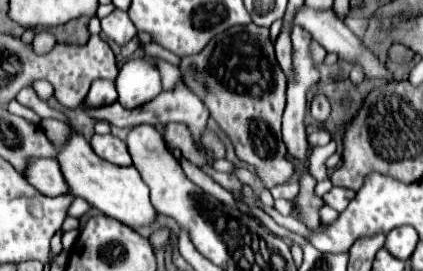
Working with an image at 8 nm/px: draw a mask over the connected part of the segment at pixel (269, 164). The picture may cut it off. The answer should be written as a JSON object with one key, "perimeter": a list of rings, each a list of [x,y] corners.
{"perimeter":[[[256,23],[230,27],[216,35],[198,55],[184,57],[180,71],[230,137],[238,159],[254,167],[254,173],[266,189],[286,183],[298,171],[294,161],[288,159],[288,149],[280,135],[286,105],[286,75],[276,63],[274,41],[268,27]]]}

